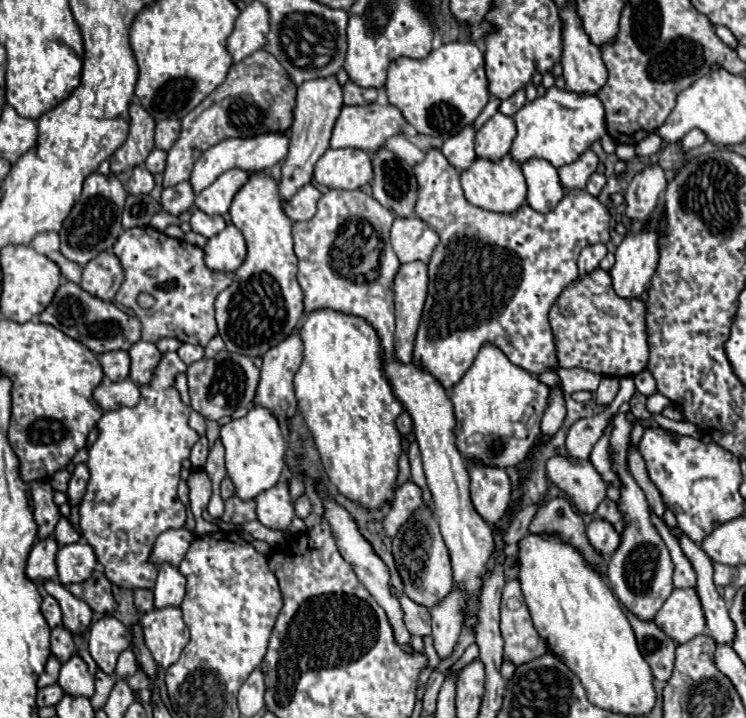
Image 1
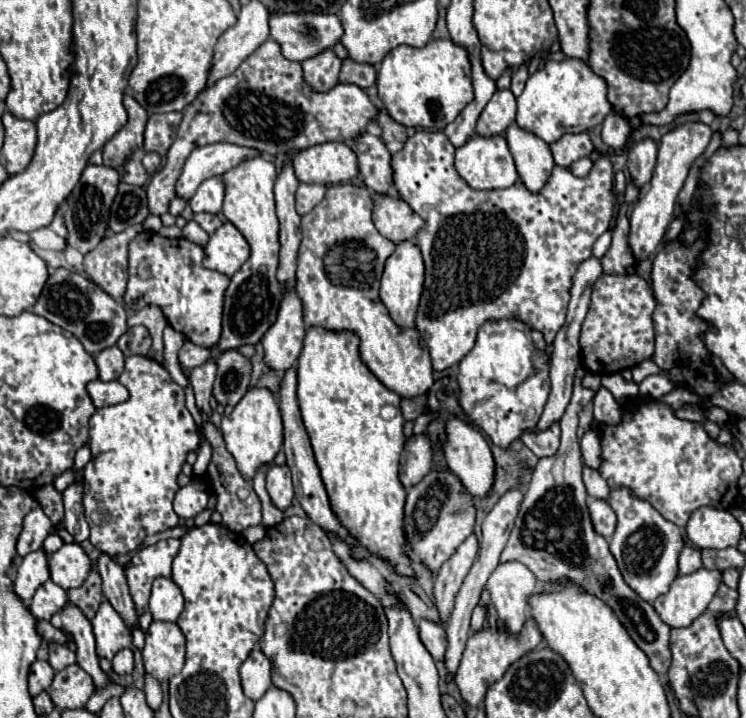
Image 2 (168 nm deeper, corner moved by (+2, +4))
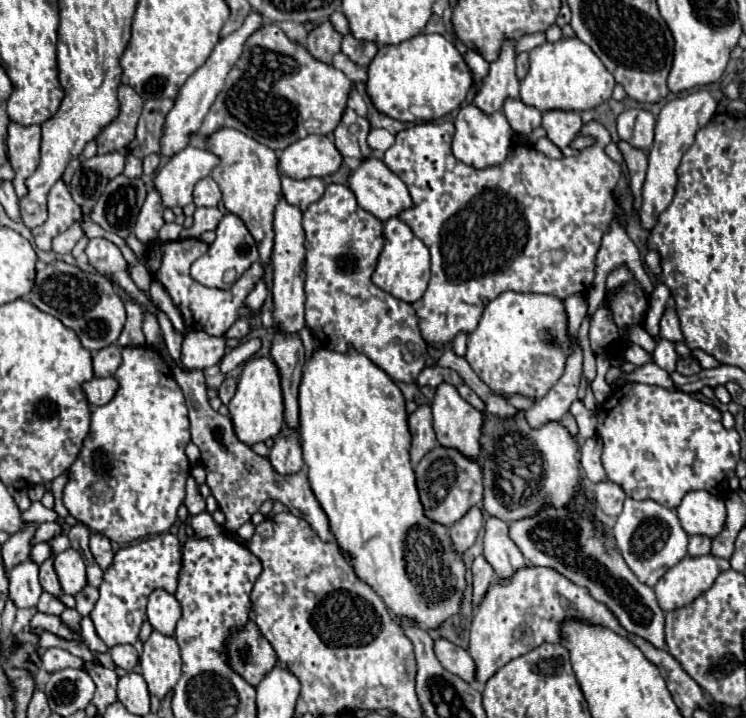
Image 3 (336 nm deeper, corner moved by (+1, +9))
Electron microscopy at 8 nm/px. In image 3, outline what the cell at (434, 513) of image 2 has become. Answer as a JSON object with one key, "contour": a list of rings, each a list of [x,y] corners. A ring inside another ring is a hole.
{"contour":[[[436,446],[434,450],[430,450],[422,460],[420,464],[414,468],[416,472],[416,486],[418,486],[418,494],[420,494],[420,502],[424,506],[424,514],[426,518],[430,518],[432,522],[436,524],[442,524],[446,528],[454,526],[458,520],[464,518],[464,514],[472,508],[472,506],[478,506],[484,498],[484,486],[482,486],[482,474],[480,474],[480,468],[476,462],[464,458],[458,450],[452,450],[452,448],[444,448],[444,446]]]}

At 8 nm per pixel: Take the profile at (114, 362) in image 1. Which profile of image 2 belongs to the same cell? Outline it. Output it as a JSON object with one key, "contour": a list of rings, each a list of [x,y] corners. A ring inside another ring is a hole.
{"contour":[[[115,345],[115,347],[103,349],[101,353],[97,353],[95,355],[95,363],[99,367],[99,379],[101,381],[113,381],[113,379],[119,379],[121,371],[123,371],[125,357],[119,351],[119,347]]]}

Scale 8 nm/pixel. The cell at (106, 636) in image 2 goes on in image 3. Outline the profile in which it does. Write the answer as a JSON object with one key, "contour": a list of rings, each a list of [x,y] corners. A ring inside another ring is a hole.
{"contour":[[[172,532],[140,540],[116,552],[114,564],[104,572],[100,584],[100,598],[90,614],[98,636],[104,640],[108,648],[118,644],[134,644],[138,640],[140,626],[146,620],[148,594],[156,588],[164,588],[166,592],[174,594],[178,570],[180,570],[180,542]]]}

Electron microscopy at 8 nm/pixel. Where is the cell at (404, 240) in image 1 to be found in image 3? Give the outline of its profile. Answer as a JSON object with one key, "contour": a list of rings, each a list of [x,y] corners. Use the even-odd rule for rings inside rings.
{"contour":[[[376,158],[364,160],[360,168],[350,174],[348,186],[356,194],[358,204],[382,222],[414,208],[406,184]]]}

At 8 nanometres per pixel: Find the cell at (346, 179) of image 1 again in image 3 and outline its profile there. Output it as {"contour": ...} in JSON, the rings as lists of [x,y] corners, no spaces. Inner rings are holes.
{"contour":[[[310,134],[280,152],[278,166],[290,178],[324,178],[338,172],[342,154],[330,136]]]}

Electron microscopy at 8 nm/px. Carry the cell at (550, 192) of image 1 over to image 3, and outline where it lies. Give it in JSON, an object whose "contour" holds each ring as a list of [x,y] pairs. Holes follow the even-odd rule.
{"contour":[[[520,100],[504,102],[504,114],[516,134],[530,134],[542,124],[542,114],[538,110],[532,110],[532,106],[524,106]]]}

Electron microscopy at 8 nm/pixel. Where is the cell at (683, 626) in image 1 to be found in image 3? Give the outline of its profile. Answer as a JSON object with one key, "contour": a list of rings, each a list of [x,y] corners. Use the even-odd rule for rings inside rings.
{"contour":[[[712,554],[700,558],[684,558],[680,560],[660,582],[654,586],[658,604],[664,612],[684,608],[692,604],[702,592],[706,592],[720,572],[728,570],[730,564],[724,558],[716,558]]]}

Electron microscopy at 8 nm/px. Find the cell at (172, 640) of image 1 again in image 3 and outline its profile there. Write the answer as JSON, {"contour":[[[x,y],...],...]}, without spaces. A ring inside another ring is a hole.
{"contour":[[[152,632],[144,642],[144,652],[140,656],[142,676],[148,684],[150,694],[164,698],[180,678],[180,648],[174,636],[164,636],[162,632]]]}

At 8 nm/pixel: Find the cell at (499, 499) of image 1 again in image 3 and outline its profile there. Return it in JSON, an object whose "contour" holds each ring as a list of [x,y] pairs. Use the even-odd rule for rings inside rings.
{"contour":[[[440,384],[432,402],[432,414],[434,414],[434,432],[442,446],[456,448],[462,456],[468,460],[476,460],[480,452],[480,436],[482,436],[482,412],[478,412],[474,406],[470,406],[452,384]]]}

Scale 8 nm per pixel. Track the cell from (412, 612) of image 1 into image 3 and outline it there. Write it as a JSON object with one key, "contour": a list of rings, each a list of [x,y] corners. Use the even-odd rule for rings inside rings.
{"contour":[[[436,638],[434,640],[434,652],[436,652],[436,658],[440,660],[440,664],[448,672],[464,678],[466,682],[474,680],[474,662],[464,648],[452,644],[446,638]]]}

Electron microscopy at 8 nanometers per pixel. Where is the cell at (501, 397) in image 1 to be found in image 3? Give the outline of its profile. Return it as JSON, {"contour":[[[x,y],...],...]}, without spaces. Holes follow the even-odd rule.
{"contour":[[[504,292],[500,298],[492,300],[482,314],[482,320],[478,328],[468,336],[468,352],[466,360],[472,366],[472,370],[478,374],[478,378],[498,396],[510,398],[510,396],[526,396],[532,400],[544,398],[548,390],[558,382],[558,378],[564,372],[566,358],[570,356],[572,346],[568,342],[568,330],[566,330],[566,312],[564,304],[558,298],[548,298],[544,294],[516,294],[516,292]]]}

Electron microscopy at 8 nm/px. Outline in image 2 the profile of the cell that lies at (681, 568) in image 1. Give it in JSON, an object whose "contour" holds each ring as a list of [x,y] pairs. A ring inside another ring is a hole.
{"contour":[[[685,547],[679,555],[679,573],[681,575],[687,575],[687,573],[693,573],[697,569],[701,569],[703,563],[701,563],[701,551],[697,547]]]}

